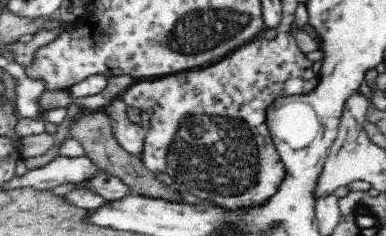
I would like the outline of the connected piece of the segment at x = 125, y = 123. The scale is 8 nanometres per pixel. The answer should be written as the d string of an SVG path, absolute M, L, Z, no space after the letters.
M113 99L100 110L111 119L110 127L119 146L141 160L145 148L146 129L131 121L129 113L127 114L127 105L125 106L121 100Z

